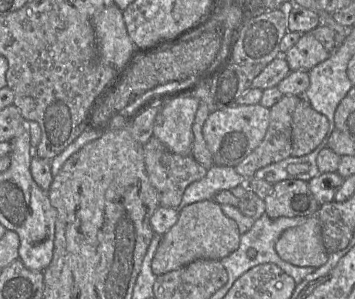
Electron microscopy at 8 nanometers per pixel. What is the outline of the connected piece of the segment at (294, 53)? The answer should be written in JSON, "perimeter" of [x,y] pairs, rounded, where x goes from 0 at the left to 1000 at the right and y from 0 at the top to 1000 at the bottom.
{"perimeter":[[[879,110],[848,114],[842,137],[800,181],[820,237],[870,237],[930,187]]]}

